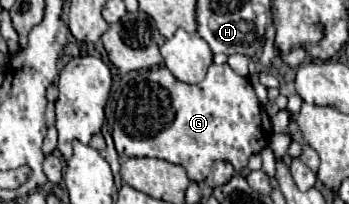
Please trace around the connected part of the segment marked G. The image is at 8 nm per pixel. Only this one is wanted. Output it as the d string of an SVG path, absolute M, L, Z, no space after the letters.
M164 65L144 69L124 89L116 105L116 121L112 129L114 145L120 157L156 157L182 165L190 181L204 181L214 161L230 161L240 173L248 157L260 153L272 137L268 113L258 105L254 89L246 77L236 75L228 65L210 65L206 79L198 85L178 81Z

